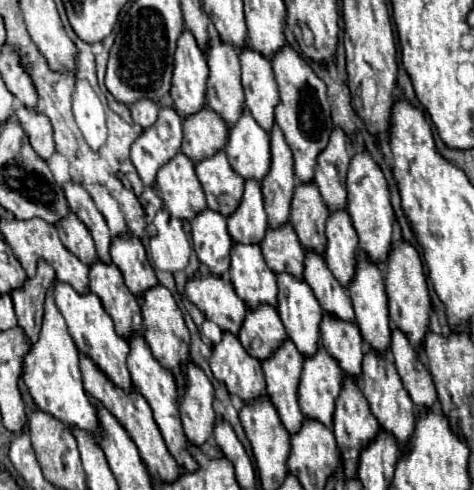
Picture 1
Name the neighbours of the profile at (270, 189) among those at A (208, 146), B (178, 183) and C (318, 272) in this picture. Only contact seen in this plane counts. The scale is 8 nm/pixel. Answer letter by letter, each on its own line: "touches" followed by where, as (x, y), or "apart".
A: apart
B: apart
C: apart

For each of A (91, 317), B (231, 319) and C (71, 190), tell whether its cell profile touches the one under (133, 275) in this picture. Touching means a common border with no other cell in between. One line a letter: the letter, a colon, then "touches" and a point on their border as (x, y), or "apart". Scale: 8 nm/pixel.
A: apart
B: apart
C: touches (109, 251)

